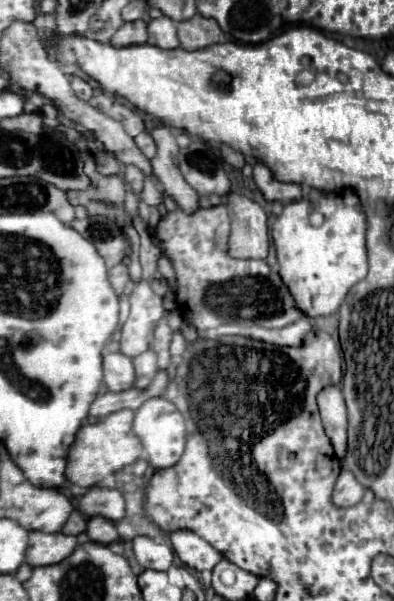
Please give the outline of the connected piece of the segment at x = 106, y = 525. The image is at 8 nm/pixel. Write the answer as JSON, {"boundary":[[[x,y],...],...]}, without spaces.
{"boundary":[[[92,517],[88,521],[88,537],[96,543],[102,543],[102,545],[110,545],[114,541],[120,541],[120,535],[118,535],[118,529],[112,521],[108,521],[106,517]]]}

